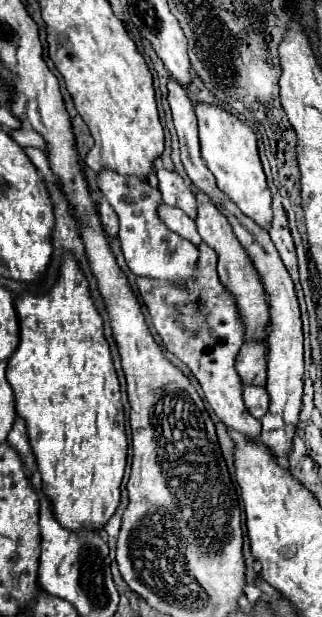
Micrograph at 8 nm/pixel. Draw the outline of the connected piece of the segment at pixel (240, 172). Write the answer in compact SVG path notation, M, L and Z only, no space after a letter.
M196 103L194 105L198 119L198 137L202 147L202 159L206 167L216 177L218 187L240 207L240 211L252 217L262 229L270 227L272 211L270 211L270 189L266 185L266 175L258 157L258 141L256 133L240 121L236 115L228 113L220 105Z

